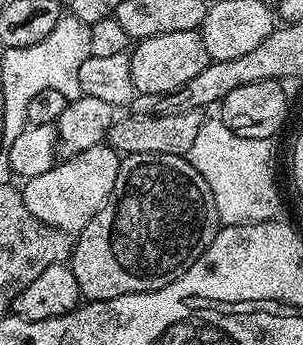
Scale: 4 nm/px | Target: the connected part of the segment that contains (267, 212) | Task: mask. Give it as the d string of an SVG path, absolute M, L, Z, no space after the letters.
M220 117L202 121L199 136L191 144L188 160L207 180L215 200L218 219L226 226L248 226L251 222L271 222L281 210L281 190L277 187L277 150L273 138L235 136Z

